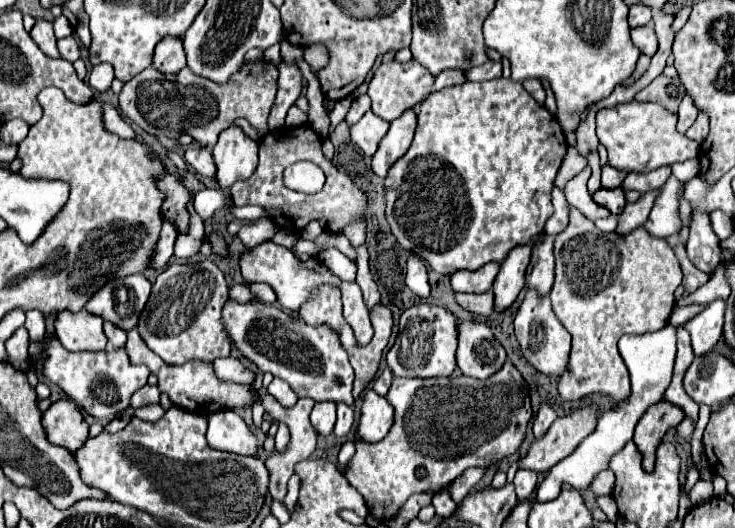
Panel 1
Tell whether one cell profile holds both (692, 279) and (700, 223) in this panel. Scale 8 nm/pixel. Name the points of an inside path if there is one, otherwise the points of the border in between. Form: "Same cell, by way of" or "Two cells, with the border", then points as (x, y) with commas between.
Two cells, with the border (684, 251), (686, 255), (688, 255), (689, 260), (693, 262), (694, 266), (696, 266), (698, 270), (701, 270), (701, 272), (704, 272)

